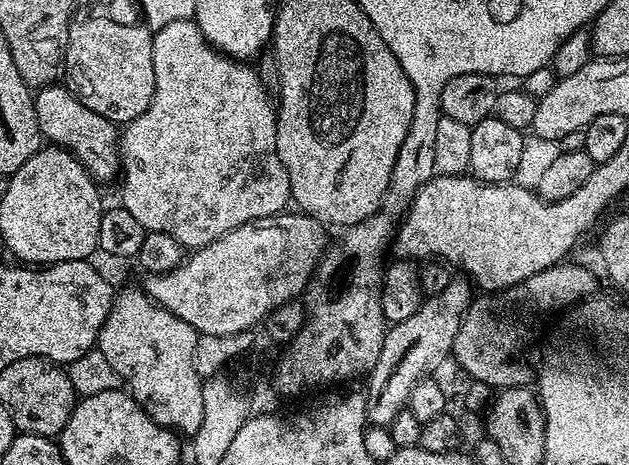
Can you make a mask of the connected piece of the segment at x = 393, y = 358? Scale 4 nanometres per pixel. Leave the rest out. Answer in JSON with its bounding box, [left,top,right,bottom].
[363,279,475,427]

